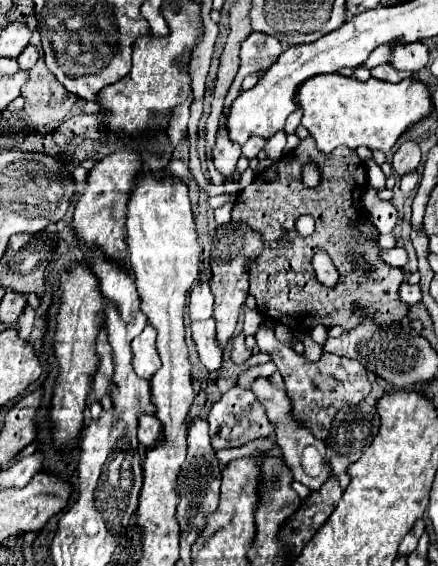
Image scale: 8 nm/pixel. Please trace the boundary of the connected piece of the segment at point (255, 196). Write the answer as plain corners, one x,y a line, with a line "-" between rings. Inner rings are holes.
308,135
294,151
284,153
272,163
272,167
260,171
254,181
242,193
238,193
232,219
236,223
244,221
252,225
264,235
264,243
280,243
278,249
264,251
264,255
252,263
250,295
256,299
256,309
264,317
288,327
290,331
312,331
316,325
340,325
350,331
360,323
358,317
350,317
350,305
354,301
364,307
366,313
376,315
380,323
400,321
408,315
410,305
402,303
398,297
404,269
392,267
380,259
376,243
378,231
374,231
372,237
366,237
352,227
362,213
360,197
364,193
364,181
368,181
366,167
354,149
340,145
332,153
324,155
316,149
316,141
312,141
-
310,161
314,161
322,171
322,183
314,189
304,187
300,179
302,167
-
300,215
312,215
316,229
310,237
292,241
292,225
-
318,249
324,249
330,255
336,271
340,273
334,287
322,285
314,275
312,257

